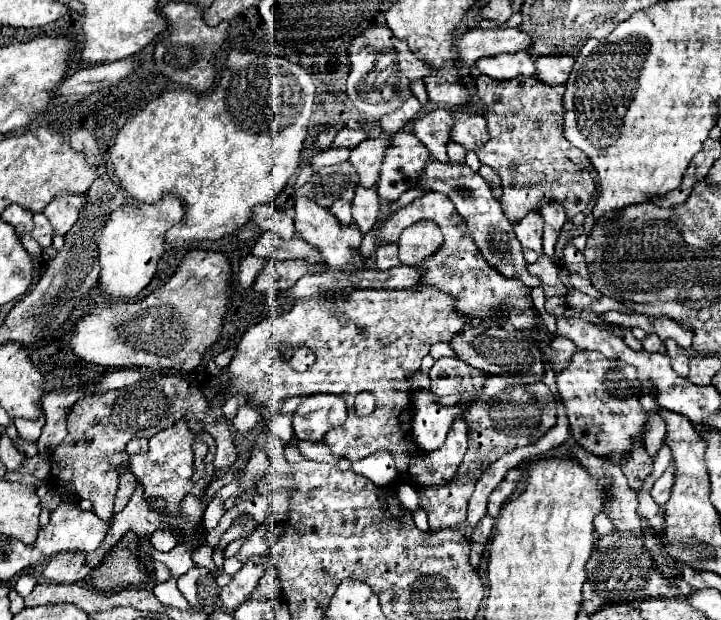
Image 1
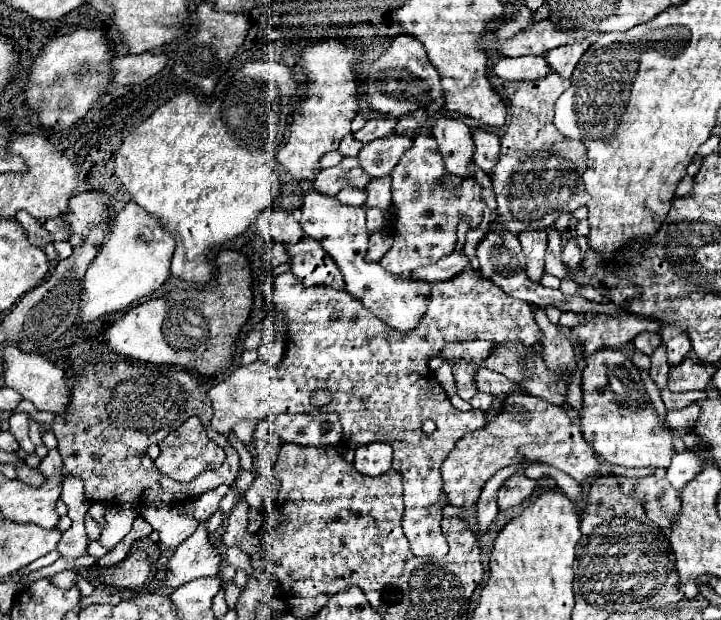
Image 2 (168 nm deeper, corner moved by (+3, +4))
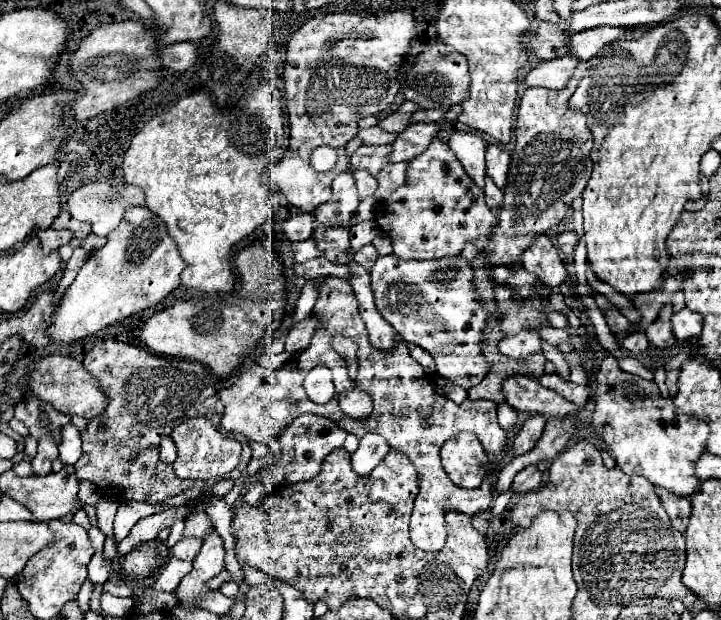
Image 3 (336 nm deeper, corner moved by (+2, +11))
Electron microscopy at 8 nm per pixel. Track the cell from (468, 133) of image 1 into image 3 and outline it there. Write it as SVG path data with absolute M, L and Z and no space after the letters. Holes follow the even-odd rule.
M488 145L486 147L486 175L492 177L492 181L504 189L506 183L506 173L510 165L510 155L502 145Z

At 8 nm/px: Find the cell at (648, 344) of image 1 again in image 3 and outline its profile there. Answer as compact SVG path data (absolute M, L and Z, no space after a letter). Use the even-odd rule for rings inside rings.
M636 331L636 333L630 333L628 337L624 337L622 339L622 343L620 343L624 349L628 349L630 353L634 353L634 355L638 355L638 353L644 353L646 349L648 349L648 339L646 339L646 333L644 331Z

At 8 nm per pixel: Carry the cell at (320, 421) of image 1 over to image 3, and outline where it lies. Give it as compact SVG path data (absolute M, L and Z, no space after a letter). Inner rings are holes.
M300 415L300 417L296 417L292 421L292 425L286 425L280 433L282 461L278 465L262 469L260 481L264 483L266 489L272 489L276 485L286 485L286 483L298 483L298 481L312 479L320 471L320 463L324 461L324 457L332 449L344 445L346 435L348 433L344 433L344 429L340 429L340 425L336 425L334 421L328 421L328 417L320 417L320 415Z

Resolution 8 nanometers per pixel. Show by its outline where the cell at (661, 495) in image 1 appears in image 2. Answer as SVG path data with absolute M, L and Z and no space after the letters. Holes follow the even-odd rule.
M679 452L673 456L671 466L667 468L667 480L675 484L675 488L683 488L691 478L695 478L701 472L703 464L701 458L695 456L693 452Z

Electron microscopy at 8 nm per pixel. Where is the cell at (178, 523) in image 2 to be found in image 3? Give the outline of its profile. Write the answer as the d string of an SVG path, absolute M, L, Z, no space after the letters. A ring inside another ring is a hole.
M184 537L182 541L178 541L172 547L172 555L180 557L180 559L186 559L186 561L192 561L198 555L200 545L202 545L200 539L196 539L196 537Z

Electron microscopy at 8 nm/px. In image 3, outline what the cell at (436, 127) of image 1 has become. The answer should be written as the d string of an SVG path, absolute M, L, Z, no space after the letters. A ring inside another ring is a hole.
M454 131L448 137L448 147L458 157L458 161L462 161L462 167L472 177L472 181L476 185L480 185L480 189L484 189L484 177L486 177L484 151L486 151L486 141L478 133Z

